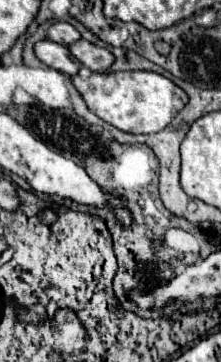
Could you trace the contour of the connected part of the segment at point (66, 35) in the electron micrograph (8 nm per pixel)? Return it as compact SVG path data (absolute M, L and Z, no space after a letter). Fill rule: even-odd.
M56 21L56 23L52 23L50 29L48 29L48 39L50 39L50 41L56 41L56 43L60 43L60 45L70 45L70 43L74 43L74 41L80 39L80 33L78 33L70 23L66 23L66 21Z

